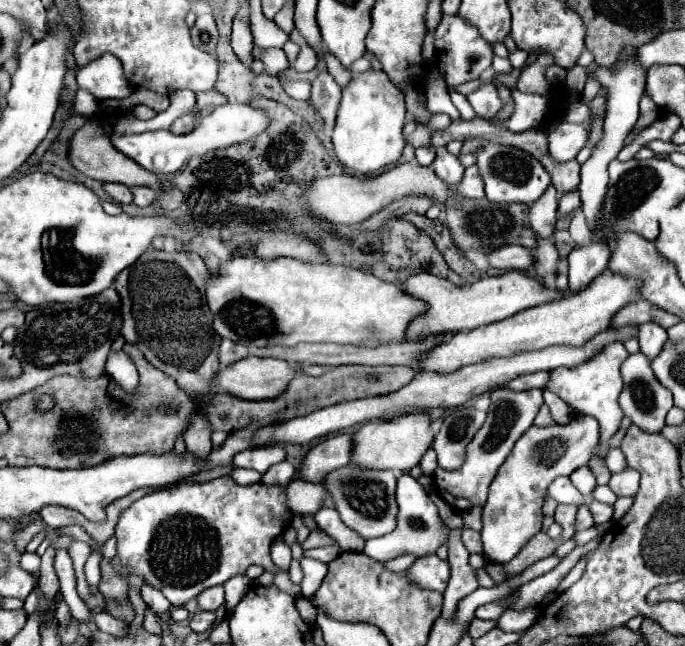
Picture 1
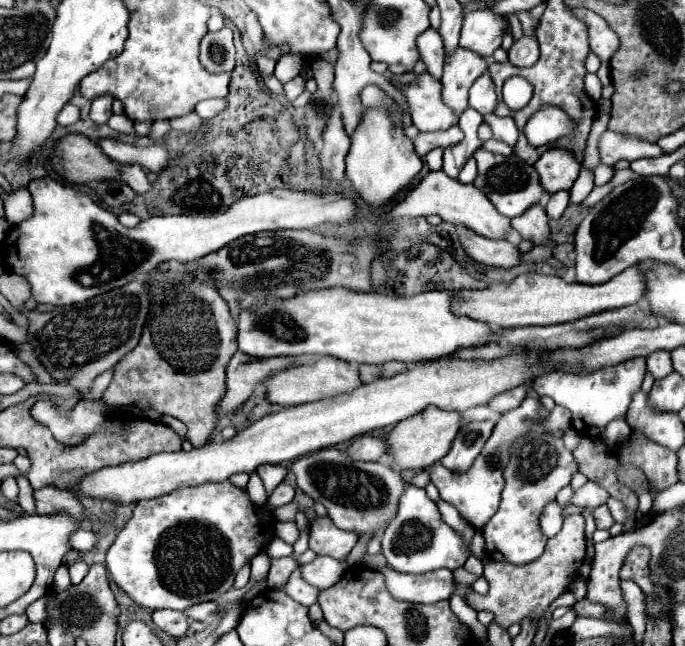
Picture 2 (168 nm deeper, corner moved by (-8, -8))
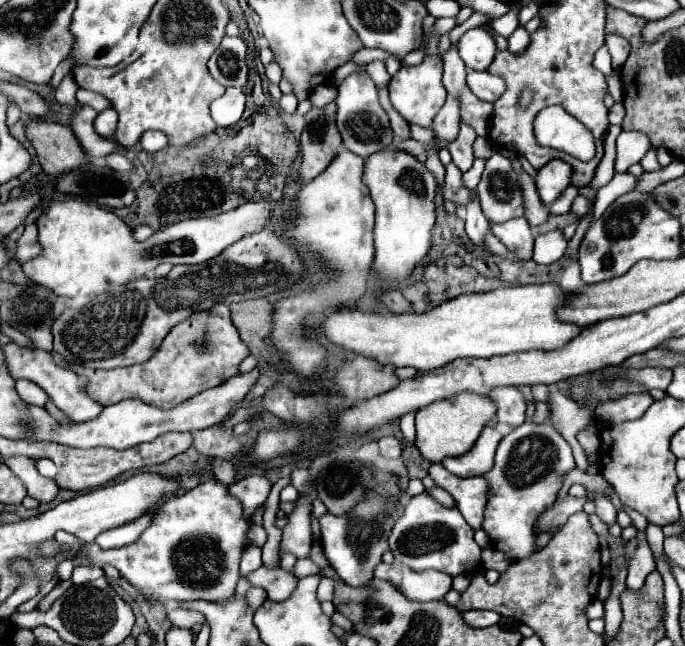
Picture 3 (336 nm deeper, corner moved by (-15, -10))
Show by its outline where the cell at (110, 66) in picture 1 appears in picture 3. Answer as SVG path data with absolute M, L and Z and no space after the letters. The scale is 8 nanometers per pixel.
M105 109L97 115L95 119L95 131L97 135L105 137L105 139L113 139L115 137L115 129L117 129L117 111L115 109Z

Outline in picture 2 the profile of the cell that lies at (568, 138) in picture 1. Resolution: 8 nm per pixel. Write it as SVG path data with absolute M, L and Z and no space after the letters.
M560 147L548 149L534 163L534 167L540 173L540 181L542 181L546 193L570 189L580 173L580 163L578 163L576 155L568 149L560 149Z

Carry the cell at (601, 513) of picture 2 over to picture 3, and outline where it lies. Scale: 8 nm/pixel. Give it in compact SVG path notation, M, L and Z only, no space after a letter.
M597 497L595 499L595 513L609 525L613 525L615 519L617 519L617 511L615 511L613 503L607 497Z

